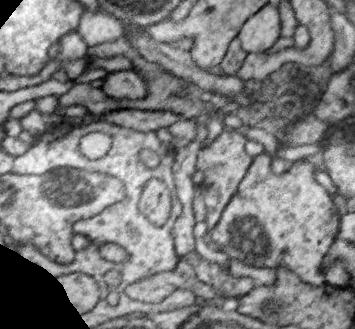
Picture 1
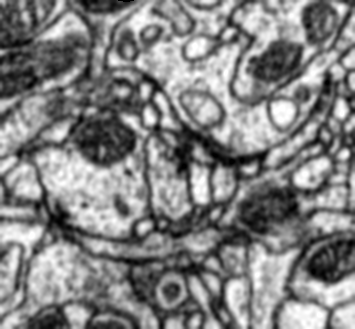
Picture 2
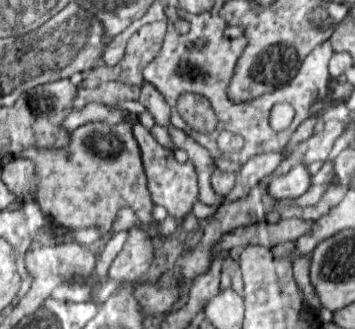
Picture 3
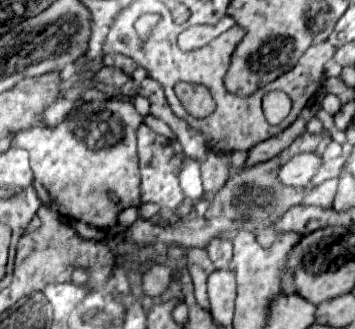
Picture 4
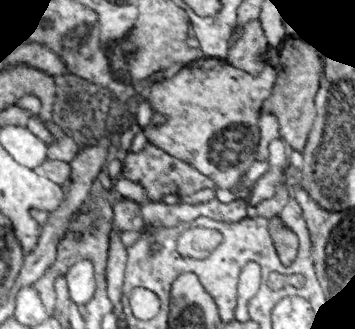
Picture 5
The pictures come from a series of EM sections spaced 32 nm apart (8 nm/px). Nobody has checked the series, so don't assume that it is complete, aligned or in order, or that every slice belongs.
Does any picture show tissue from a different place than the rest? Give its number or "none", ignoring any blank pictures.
none

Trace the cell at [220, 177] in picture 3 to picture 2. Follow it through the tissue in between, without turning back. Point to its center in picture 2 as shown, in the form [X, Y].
[224, 177]

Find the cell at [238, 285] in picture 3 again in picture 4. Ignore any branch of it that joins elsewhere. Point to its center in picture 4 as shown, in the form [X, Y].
[220, 249]

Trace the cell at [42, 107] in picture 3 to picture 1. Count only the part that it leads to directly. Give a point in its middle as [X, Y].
[330, 309]

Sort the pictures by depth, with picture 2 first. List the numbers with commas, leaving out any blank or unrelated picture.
2, 4, 5, 1, 3

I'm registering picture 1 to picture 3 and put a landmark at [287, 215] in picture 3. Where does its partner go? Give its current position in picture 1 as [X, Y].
[153, 64]

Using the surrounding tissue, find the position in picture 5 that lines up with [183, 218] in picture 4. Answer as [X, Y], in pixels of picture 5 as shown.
[109, 162]

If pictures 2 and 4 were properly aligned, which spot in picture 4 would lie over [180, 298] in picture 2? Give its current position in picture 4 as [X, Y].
[165, 287]

